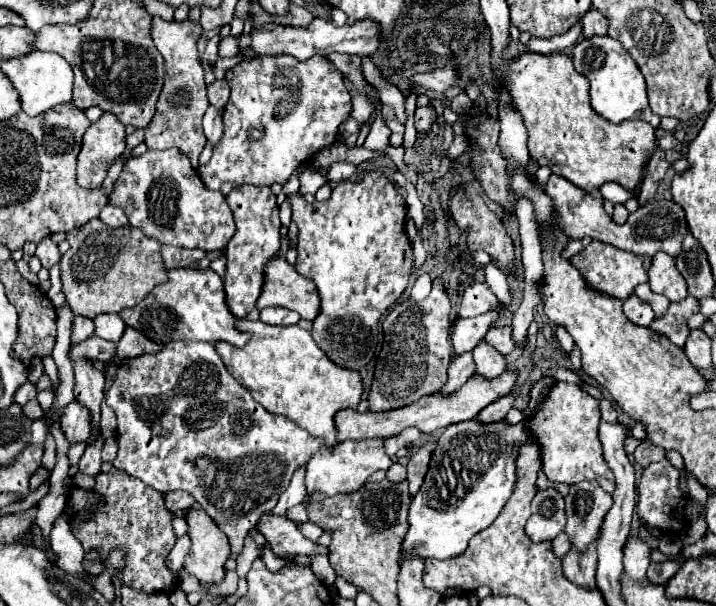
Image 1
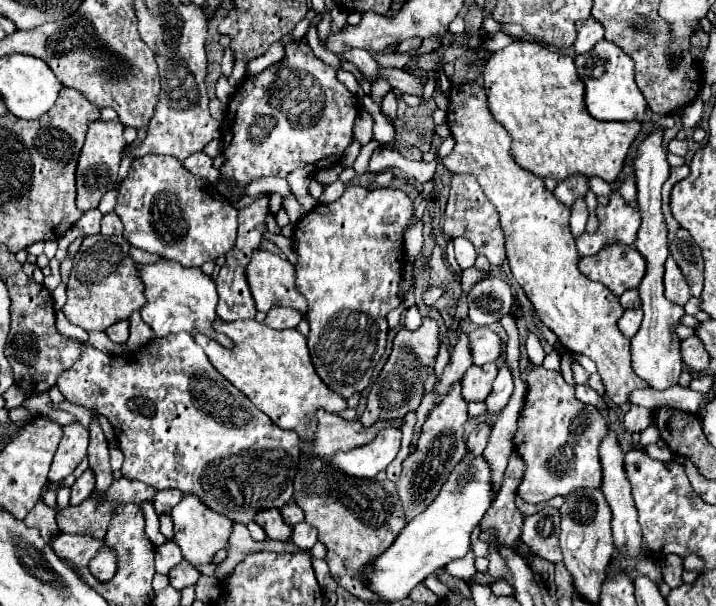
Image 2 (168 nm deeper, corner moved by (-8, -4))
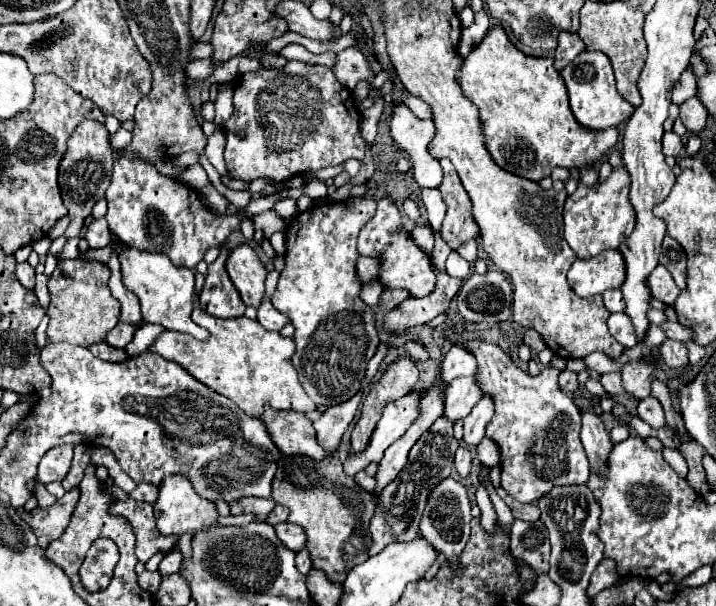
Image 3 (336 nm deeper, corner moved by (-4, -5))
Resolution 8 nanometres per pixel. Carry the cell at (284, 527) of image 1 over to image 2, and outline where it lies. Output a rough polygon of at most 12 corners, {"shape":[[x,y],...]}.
{"shape":[[264,510],[256,524],[268,538],[290,542],[292,526],[282,522],[280,510]]}

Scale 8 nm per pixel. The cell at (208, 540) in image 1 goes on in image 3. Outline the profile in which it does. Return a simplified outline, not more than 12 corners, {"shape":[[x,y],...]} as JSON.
{"shape":[[168,475],[154,503],[162,535],[216,525],[212,501],[190,479]]}

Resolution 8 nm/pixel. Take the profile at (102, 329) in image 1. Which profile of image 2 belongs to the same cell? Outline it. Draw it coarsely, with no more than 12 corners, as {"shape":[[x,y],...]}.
{"shape":[[128,320],[108,326],[106,334],[112,342],[128,340]]}

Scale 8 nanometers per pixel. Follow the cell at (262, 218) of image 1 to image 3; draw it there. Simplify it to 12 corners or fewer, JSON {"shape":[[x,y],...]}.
{"shape":[[208,265],[198,303],[208,315],[242,317],[246,305],[224,267]]}

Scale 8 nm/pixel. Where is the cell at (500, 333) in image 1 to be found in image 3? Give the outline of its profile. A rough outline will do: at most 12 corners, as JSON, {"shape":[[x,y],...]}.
{"shape":[[450,347],[440,365],[440,381],[476,375],[476,359]]}

